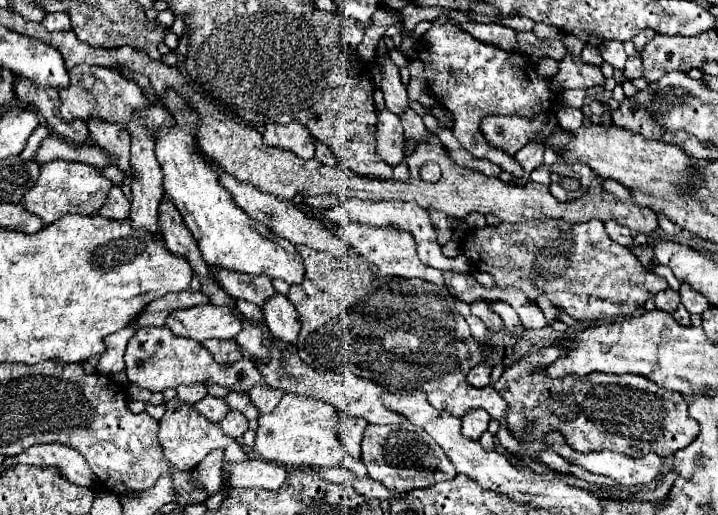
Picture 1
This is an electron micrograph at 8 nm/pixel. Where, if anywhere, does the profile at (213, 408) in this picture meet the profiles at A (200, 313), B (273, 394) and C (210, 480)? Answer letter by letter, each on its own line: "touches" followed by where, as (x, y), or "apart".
A: apart
B: apart
C: apart

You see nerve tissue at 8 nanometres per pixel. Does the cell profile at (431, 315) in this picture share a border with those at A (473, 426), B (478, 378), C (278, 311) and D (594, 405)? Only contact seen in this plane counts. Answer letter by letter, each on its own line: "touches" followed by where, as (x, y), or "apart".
A: touches (478, 408)
B: touches (470, 382)
C: touches (298, 315)
D: touches (501, 398)

